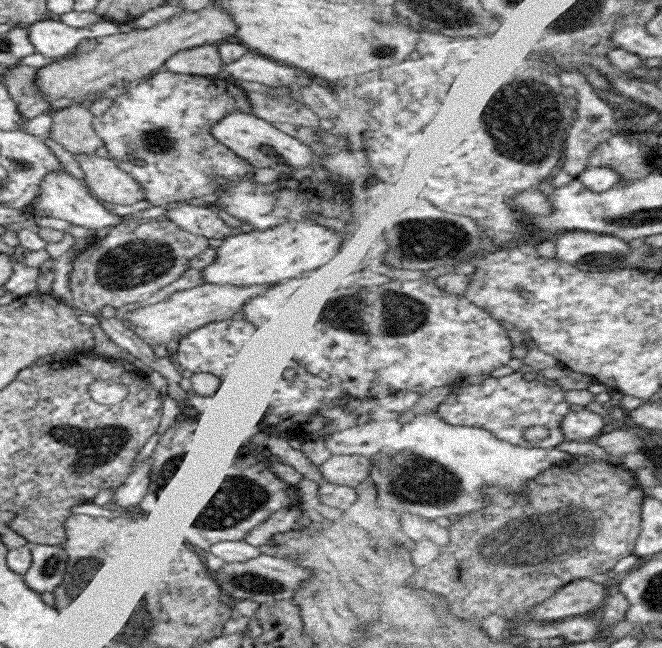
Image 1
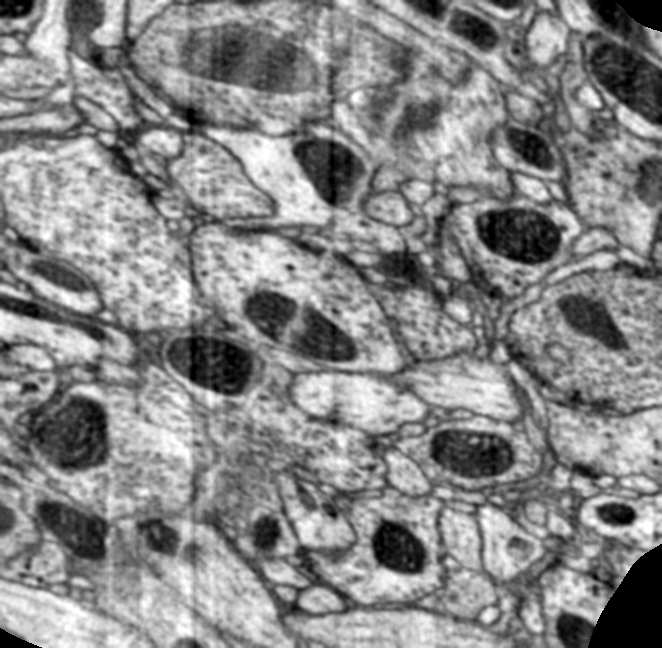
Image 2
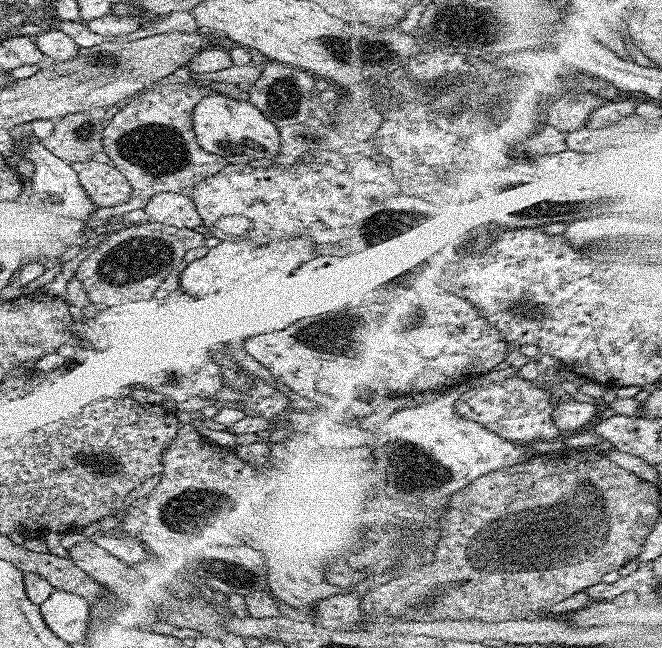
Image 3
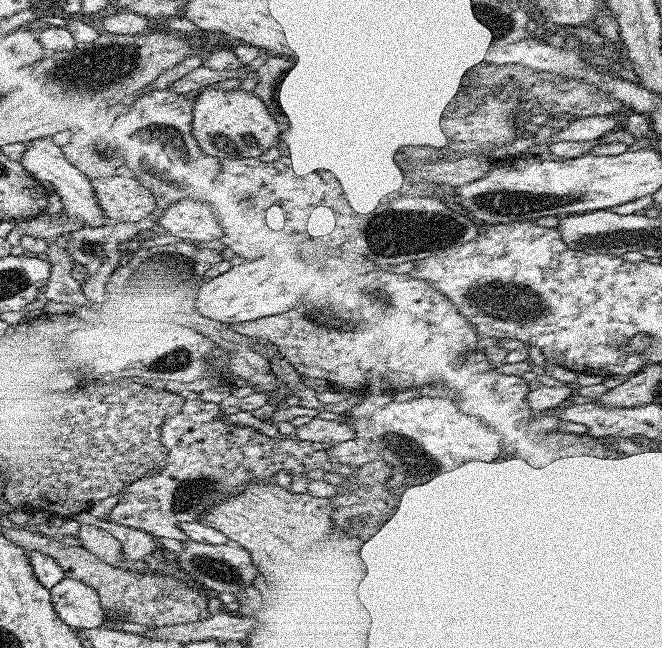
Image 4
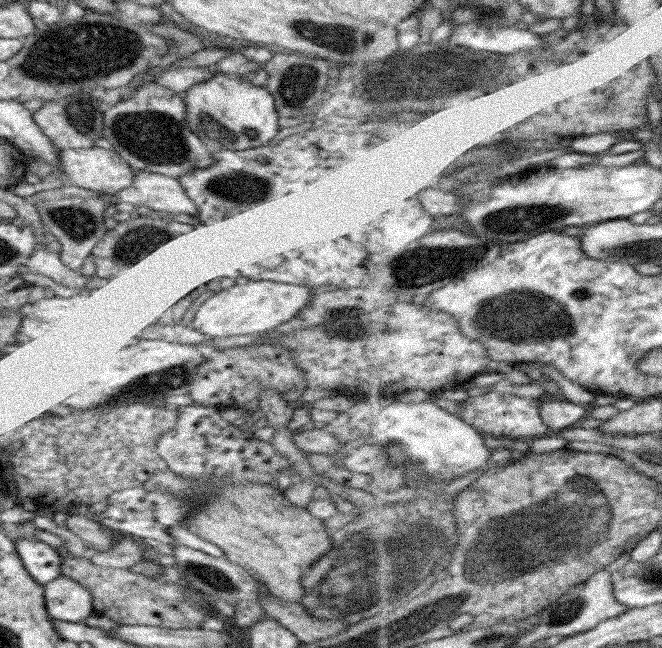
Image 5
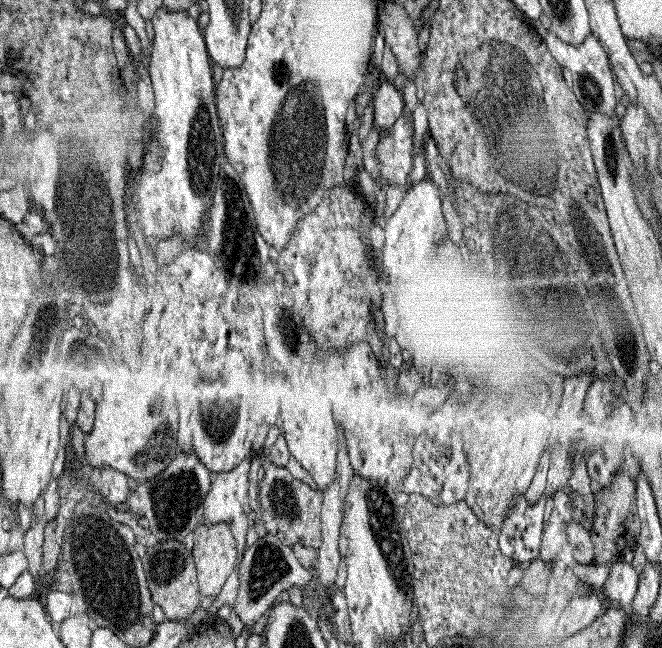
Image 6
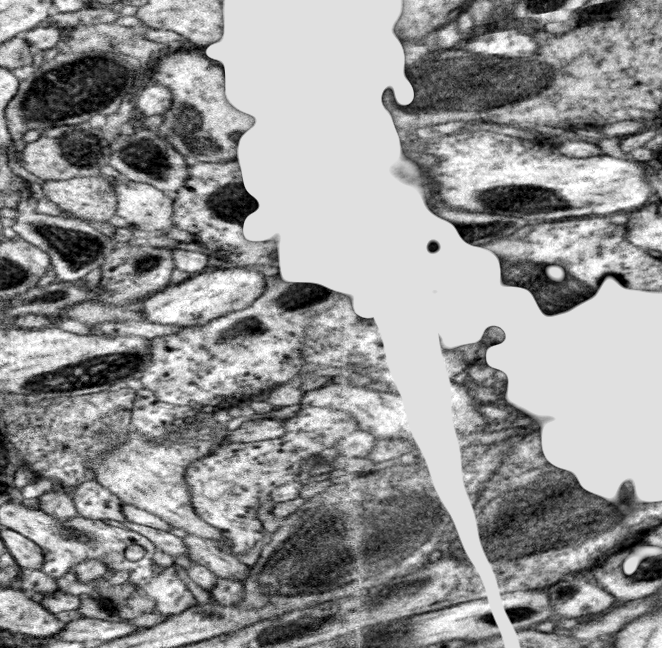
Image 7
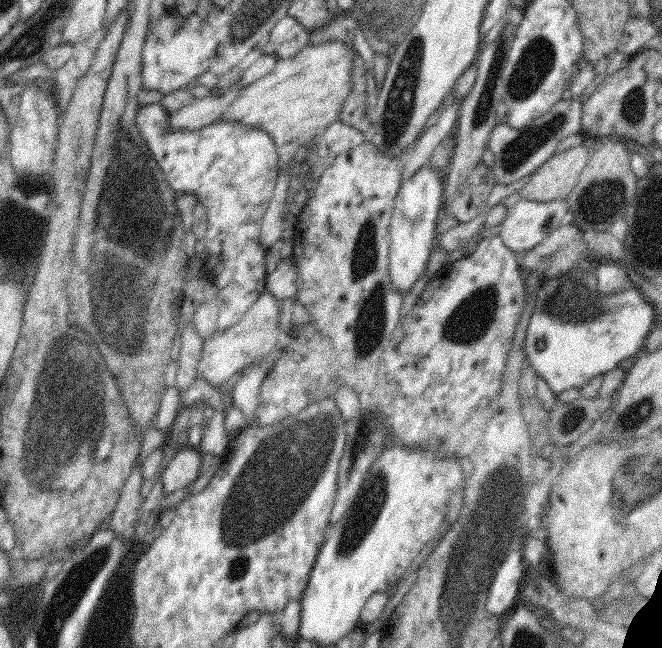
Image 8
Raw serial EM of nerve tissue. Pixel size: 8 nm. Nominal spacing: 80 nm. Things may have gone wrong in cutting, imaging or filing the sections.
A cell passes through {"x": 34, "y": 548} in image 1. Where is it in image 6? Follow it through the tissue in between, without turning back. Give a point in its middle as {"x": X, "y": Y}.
{"x": 623, "y": 584}

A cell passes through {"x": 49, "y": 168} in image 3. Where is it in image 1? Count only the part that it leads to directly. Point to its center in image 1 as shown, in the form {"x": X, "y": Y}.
{"x": 62, "y": 197}

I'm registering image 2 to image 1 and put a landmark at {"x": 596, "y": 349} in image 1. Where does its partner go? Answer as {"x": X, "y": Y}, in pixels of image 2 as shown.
{"x": 114, "y": 199}

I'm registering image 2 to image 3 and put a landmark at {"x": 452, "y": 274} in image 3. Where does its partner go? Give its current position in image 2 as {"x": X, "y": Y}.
{"x": 208, "y": 320}

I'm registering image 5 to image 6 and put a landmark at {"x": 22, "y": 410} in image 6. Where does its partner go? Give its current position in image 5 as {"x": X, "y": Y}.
{"x": 253, "y": 0}

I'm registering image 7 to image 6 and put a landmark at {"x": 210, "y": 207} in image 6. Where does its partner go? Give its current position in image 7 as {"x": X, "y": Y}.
{"x": 478, "y": 207}

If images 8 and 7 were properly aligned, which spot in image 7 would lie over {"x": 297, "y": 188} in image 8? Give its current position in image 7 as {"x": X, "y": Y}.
{"x": 207, "y": 424}

